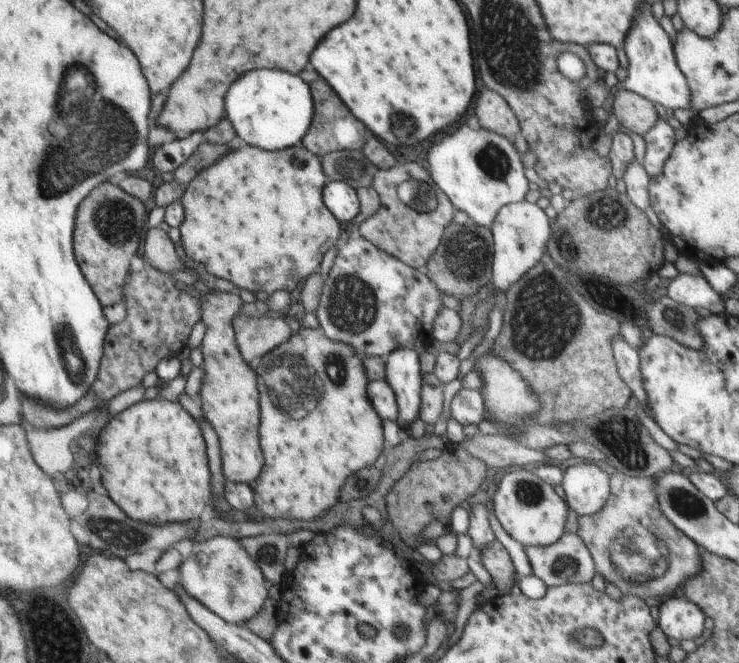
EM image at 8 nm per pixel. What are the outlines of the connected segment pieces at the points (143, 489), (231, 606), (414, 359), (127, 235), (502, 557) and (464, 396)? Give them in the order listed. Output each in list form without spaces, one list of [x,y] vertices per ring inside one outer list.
[[[174,398],[172,402],[166,402],[166,400],[160,399],[142,400],[123,410],[116,418],[109,419],[109,423],[102,429],[101,434],[98,436],[98,443],[95,450],[100,450],[100,454],[102,454],[102,476],[104,476],[104,478],[102,478],[102,480],[104,480],[102,484],[104,484],[104,488],[108,488],[110,498],[126,512],[126,516],[130,516],[130,518],[134,518],[134,520],[140,520],[142,524],[150,522],[152,526],[162,526],[163,524],[168,524],[168,522],[194,523],[200,520],[204,508],[211,502],[212,482],[203,432],[196,423],[196,420],[180,405],[177,398]]]
[[[232,536],[195,542],[190,556],[181,562],[178,571],[181,576],[178,585],[216,616],[236,626],[245,626],[247,620],[262,610],[268,597],[268,580],[240,540]]]
[[[396,348],[394,352],[390,352],[390,354],[384,358],[384,364],[386,364],[385,379],[386,382],[390,384],[390,388],[392,388],[394,394],[396,395],[396,400],[399,408],[397,424],[401,428],[401,433],[403,436],[407,436],[403,432],[405,430],[408,430],[408,428],[410,428],[410,424],[412,424],[412,422],[418,418],[418,410],[420,410],[420,392],[424,384],[423,376],[420,374],[419,354],[420,351],[414,348]]]
[[[110,182],[100,184],[82,200],[76,216],[73,248],[88,284],[94,288],[103,307],[112,306],[125,296],[126,274],[130,271],[130,259],[140,248],[140,240],[146,226],[144,203]]]
[[[495,539],[478,554],[480,561],[494,580],[495,590],[502,595],[510,594],[516,582],[516,570],[506,548]]]
[[[460,389],[450,404],[450,414],[456,423],[473,431],[484,420],[484,399],[479,391]]]

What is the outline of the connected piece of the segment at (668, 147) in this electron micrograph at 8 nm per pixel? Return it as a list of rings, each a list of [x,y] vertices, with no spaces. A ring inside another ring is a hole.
[[[659,117],[658,122],[642,138],[646,144],[643,166],[651,179],[656,178],[662,174],[662,168],[676,144],[674,129]]]

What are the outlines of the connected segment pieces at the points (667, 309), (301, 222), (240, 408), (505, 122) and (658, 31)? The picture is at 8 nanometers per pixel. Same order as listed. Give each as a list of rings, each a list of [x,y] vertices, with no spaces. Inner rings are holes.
[[[668,296],[650,302],[650,311],[645,316],[652,335],[664,335],[676,339],[680,344],[694,350],[704,346],[703,337],[698,334],[698,320],[701,316],[691,306],[678,304]]]
[[[240,146],[238,150],[230,152],[228,156],[224,156],[222,160],[216,160],[212,162],[210,168],[198,172],[198,174],[187,184],[185,191],[181,196],[181,203],[184,207],[185,220],[179,226],[181,245],[183,246],[186,256],[196,260],[198,264],[202,264],[203,272],[212,274],[220,279],[222,282],[232,282],[236,286],[244,286],[244,288],[262,288],[264,294],[274,294],[278,290],[293,291],[300,282],[304,282],[310,276],[318,272],[320,268],[320,262],[324,258],[324,254],[331,248],[334,248],[338,238],[340,236],[339,220],[324,206],[322,202],[322,190],[324,190],[327,184],[327,176],[324,174],[323,166],[321,165],[321,159],[306,148],[292,147],[288,150],[282,150],[282,152],[266,152],[261,148],[252,148],[252,146]]]
[[[225,290],[206,294],[200,301],[200,304],[202,304],[201,320],[206,324],[206,332],[200,344],[204,359],[204,376],[202,378],[202,388],[200,388],[199,404],[206,422],[210,423],[214,432],[218,435],[223,475],[232,482],[253,485],[262,472],[265,460],[259,442],[260,404],[256,386],[258,384],[257,374],[239,351],[234,327],[232,326],[232,318],[242,308],[243,303],[244,301],[238,294]]]
[[[482,90],[475,113],[478,116],[479,126],[488,128],[510,141],[513,141],[516,134],[521,131],[519,119],[510,105],[492,90]]]
[[[648,3],[644,4],[642,10],[636,14],[634,26],[626,34],[622,48],[628,58],[628,77],[616,88],[635,92],[666,109],[690,108],[690,88],[686,77],[678,68],[672,41],[652,14]]]

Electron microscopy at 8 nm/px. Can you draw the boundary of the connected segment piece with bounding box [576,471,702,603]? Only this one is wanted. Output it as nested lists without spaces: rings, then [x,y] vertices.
[[[616,471],[611,476],[611,492],[606,504],[592,515],[578,516],[576,534],[592,555],[595,575],[602,576],[606,584],[615,585],[622,594],[662,603],[666,597],[674,595],[676,588],[683,588],[686,580],[702,570],[699,546],[662,514],[654,477],[635,477]]]

